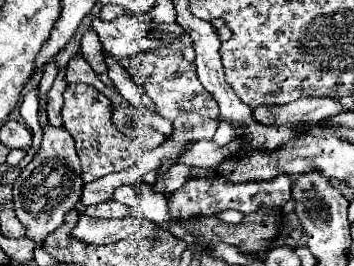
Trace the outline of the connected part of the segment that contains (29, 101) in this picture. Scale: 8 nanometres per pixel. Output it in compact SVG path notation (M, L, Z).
M30 90L24 96L24 102L20 104L20 114L22 114L24 122L30 126L32 131L31 150L34 153L38 153L42 141L42 130L40 122L38 122L38 96L36 96L36 90Z

